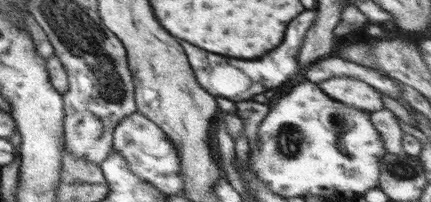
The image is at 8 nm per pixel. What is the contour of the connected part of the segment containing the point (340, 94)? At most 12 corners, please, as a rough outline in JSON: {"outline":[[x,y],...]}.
{"outline":[[354,77],[320,81],[328,97],[370,113],[383,108],[380,92]]}

